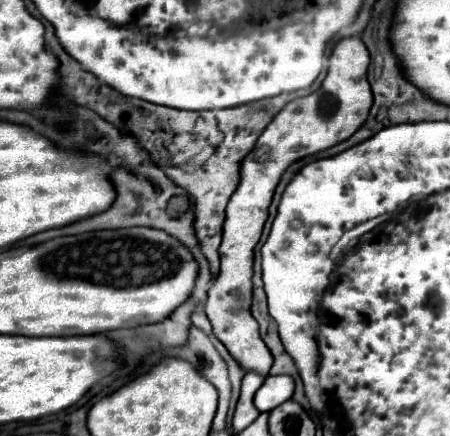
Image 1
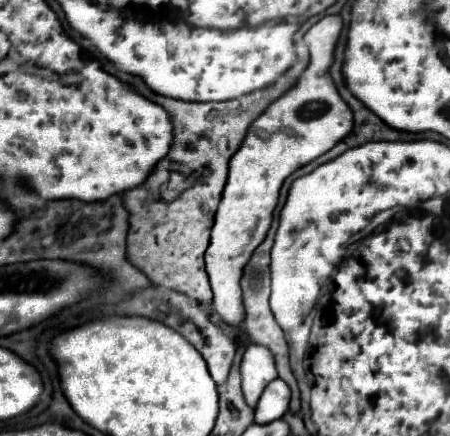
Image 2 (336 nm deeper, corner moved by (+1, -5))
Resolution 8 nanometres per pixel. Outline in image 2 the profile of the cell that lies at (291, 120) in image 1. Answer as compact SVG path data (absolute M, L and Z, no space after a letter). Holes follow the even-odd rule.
M325 16L305 34L305 42L311 52L309 68L299 78L295 88L275 100L273 106L249 126L241 148L229 162L229 178L215 214L211 244L205 252L207 274L213 288L213 312L217 312L229 326L239 328L245 320L239 286L241 272L271 226L283 180L297 168L331 150L351 132L351 108L337 94L329 72L341 30L341 16Z

